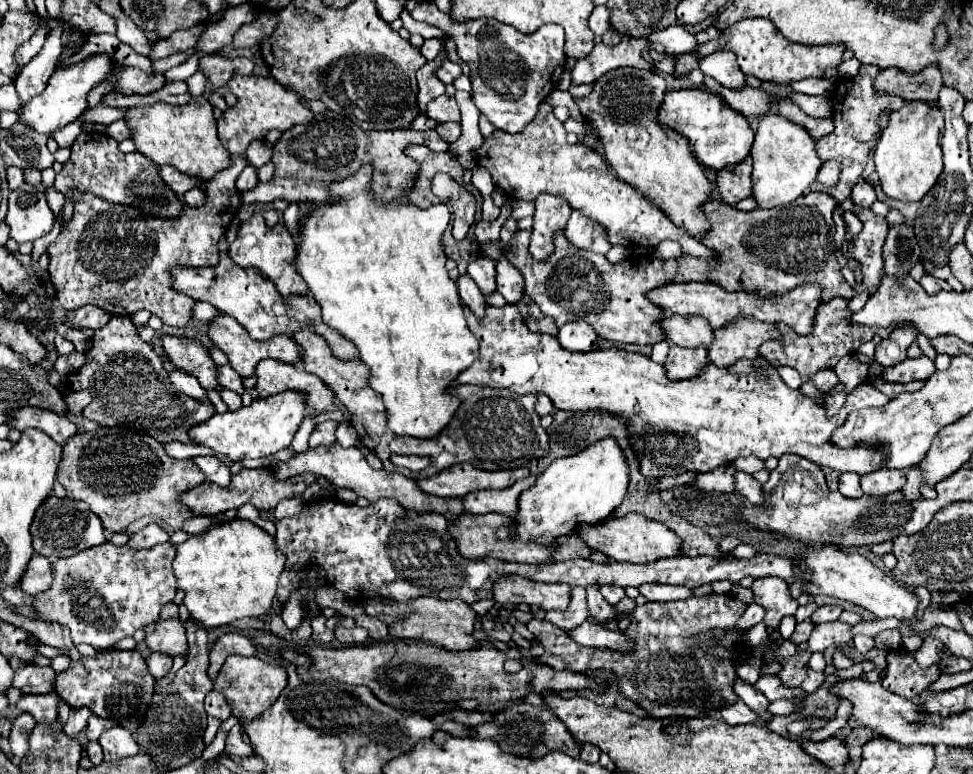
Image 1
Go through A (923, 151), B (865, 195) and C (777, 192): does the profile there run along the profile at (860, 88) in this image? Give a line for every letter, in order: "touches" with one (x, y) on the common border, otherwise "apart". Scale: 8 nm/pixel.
A: touches (876, 142)
B: touches (853, 186)
C: touches (817, 151)

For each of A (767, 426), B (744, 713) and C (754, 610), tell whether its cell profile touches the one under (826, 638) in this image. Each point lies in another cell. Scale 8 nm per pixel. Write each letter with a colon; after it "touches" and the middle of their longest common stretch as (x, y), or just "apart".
A: apart
B: apart
C: apart

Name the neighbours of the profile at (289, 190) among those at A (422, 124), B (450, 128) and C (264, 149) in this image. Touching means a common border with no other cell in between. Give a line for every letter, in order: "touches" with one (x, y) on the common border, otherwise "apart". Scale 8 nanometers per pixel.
A: touches (421, 131)
B: touches (441, 136)
C: touches (272, 152)

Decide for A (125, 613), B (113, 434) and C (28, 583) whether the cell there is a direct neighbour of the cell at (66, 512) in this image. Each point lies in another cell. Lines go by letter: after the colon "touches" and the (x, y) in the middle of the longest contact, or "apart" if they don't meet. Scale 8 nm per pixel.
A: touches (79, 551)
B: touches (89, 509)
C: touches (43, 556)

